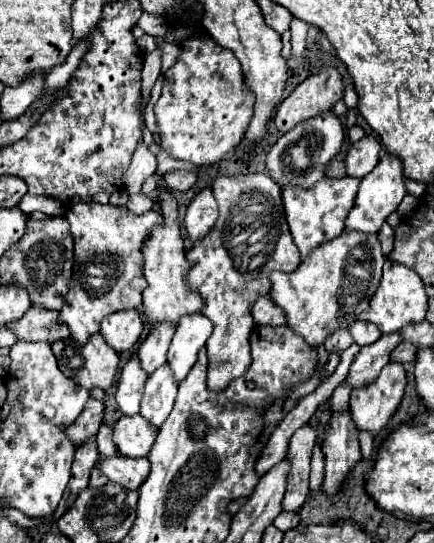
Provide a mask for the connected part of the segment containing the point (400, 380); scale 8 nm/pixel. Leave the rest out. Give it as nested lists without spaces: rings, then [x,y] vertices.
[[[389,362],[371,386],[351,392],[349,414],[355,428],[359,432],[371,432],[371,436],[381,434],[399,408],[405,384],[403,366]]]

